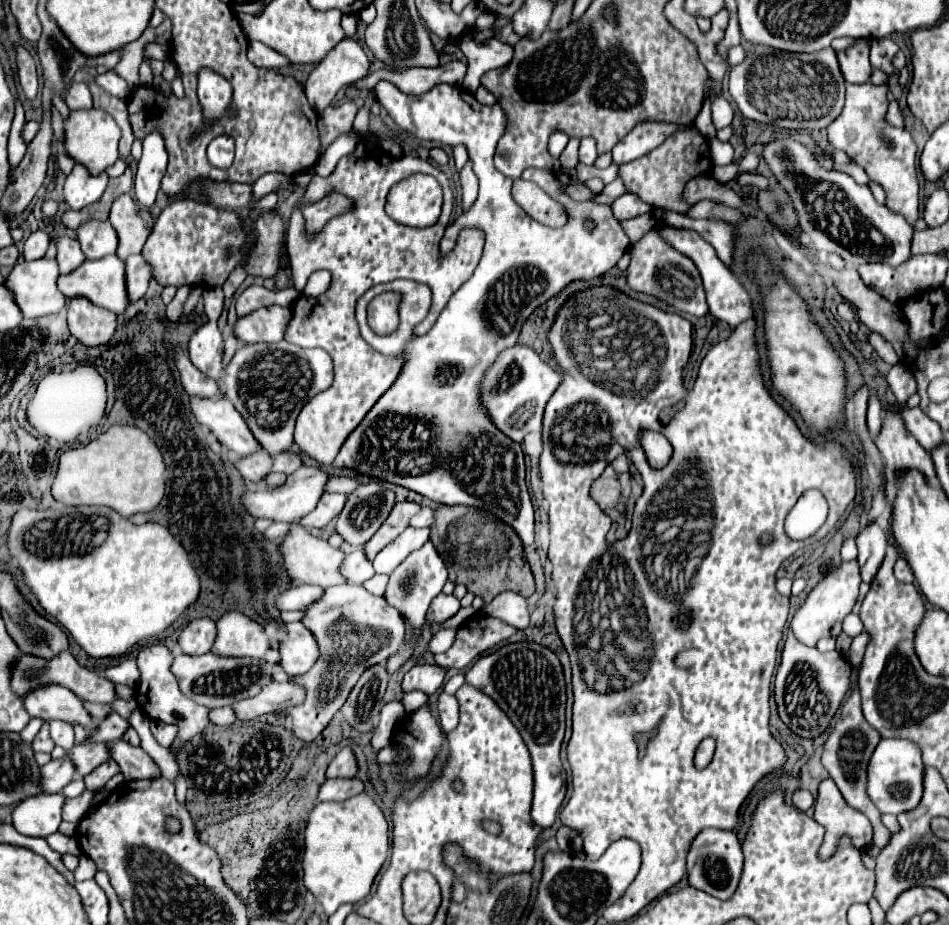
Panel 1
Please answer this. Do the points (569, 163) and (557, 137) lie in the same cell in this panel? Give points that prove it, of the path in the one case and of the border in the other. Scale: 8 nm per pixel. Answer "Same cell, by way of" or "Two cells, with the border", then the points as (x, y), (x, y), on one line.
Two cells, with the border (557, 161), (559, 157), (562, 155), (564, 148), (566, 148), (566, 146), (568, 145), (569, 138)

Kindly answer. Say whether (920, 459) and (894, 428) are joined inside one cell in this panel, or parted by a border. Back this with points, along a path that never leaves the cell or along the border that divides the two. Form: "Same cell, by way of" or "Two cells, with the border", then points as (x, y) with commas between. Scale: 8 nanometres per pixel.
Same cell, by way of (911, 463)

